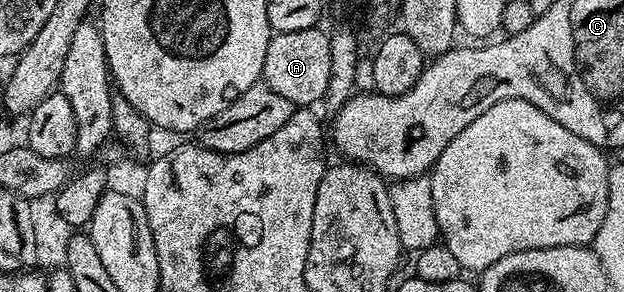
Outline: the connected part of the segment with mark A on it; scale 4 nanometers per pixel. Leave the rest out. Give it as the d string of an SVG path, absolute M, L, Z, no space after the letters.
M317 26L310 30L294 30L294 34L275 33L266 50L263 83L274 94L282 94L294 106L312 106L323 101L331 72L329 33Z

